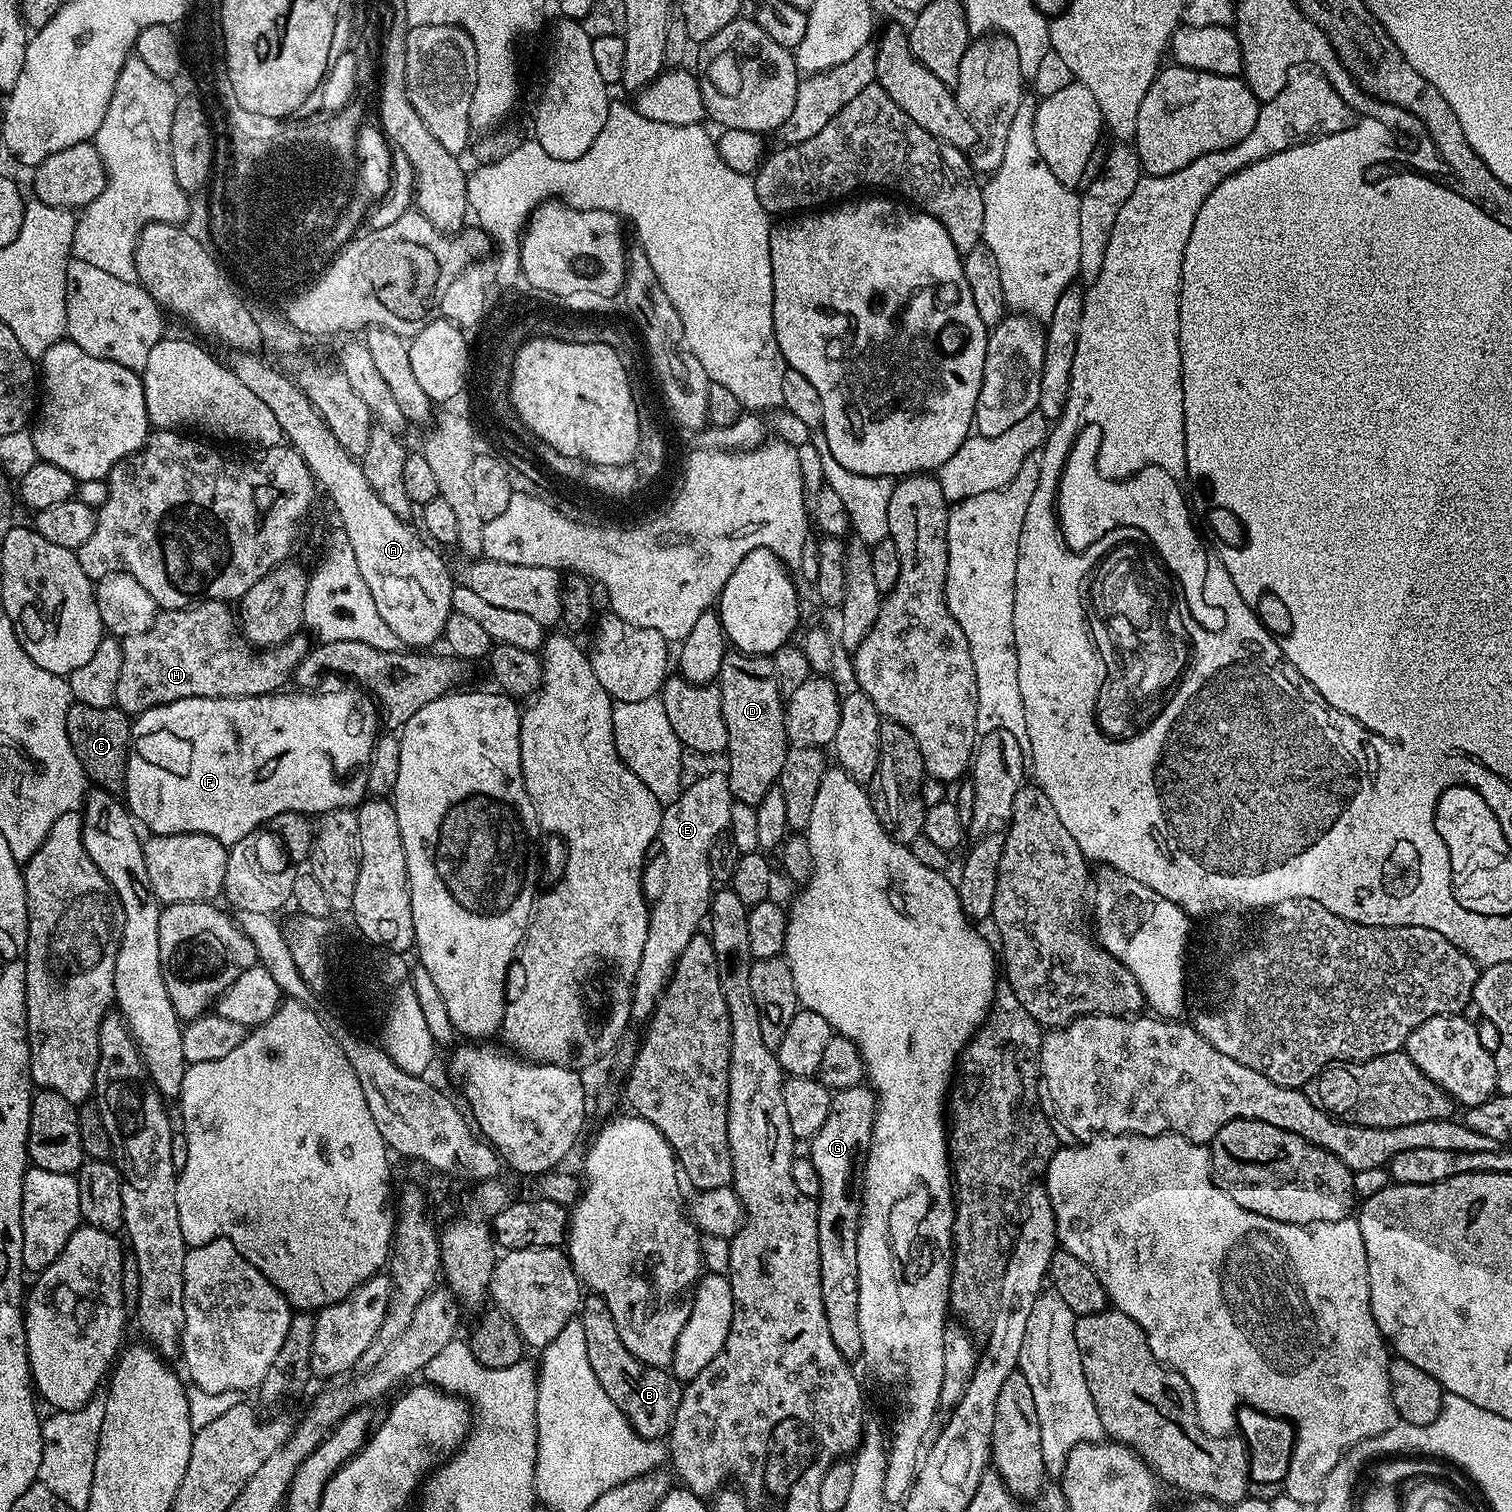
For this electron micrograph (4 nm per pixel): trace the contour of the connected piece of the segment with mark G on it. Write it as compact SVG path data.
M868 1086L855 1088L841 1088L832 1092L830 1112L826 1114L826 1122L814 1134L810 1141L810 1159L814 1162L814 1170L818 1170L818 1182L820 1183L820 1195L816 1209L818 1210L818 1258L820 1259L820 1277L822 1278L822 1310L826 1310L826 1326L830 1326L830 1338L834 1338L834 1346L838 1346L838 1354L842 1354L845 1360L856 1362L861 1359L864 1347L862 1346L862 1326L858 1326L858 1230L860 1229L860 1209L862 1207L862 1181L864 1179L864 1160L868 1157L868 1147L872 1141L872 1127L876 1117L876 1093Z

